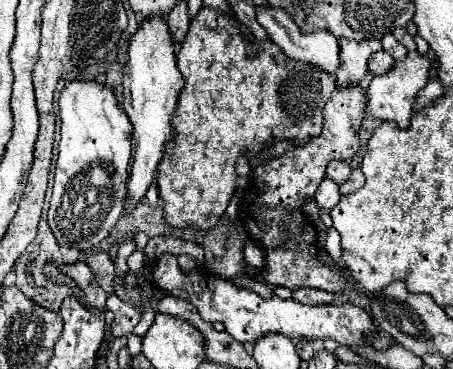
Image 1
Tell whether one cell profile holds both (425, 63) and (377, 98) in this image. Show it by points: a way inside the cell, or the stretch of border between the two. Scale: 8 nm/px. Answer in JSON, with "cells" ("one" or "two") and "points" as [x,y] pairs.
{"cells":"one","points":[[413,69],[390,100]]}

